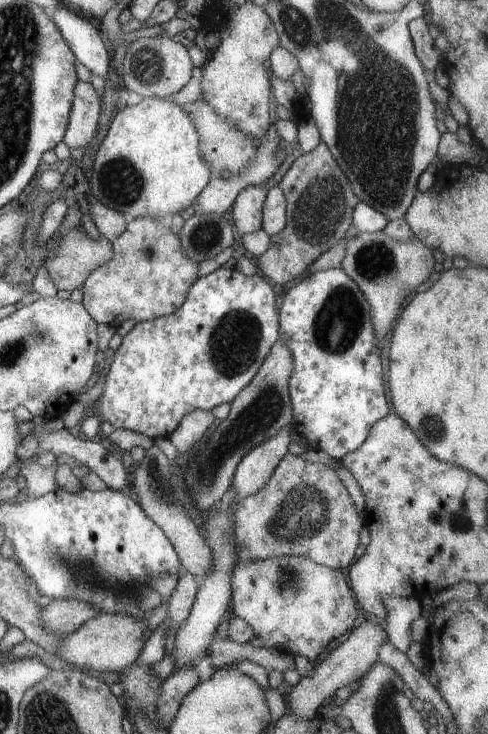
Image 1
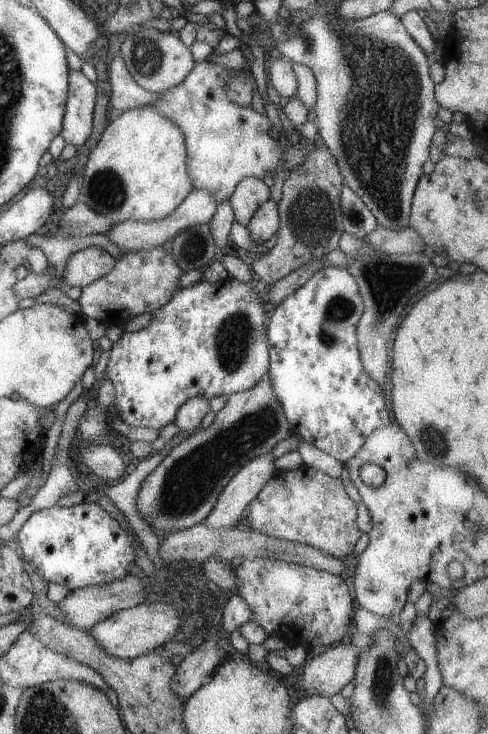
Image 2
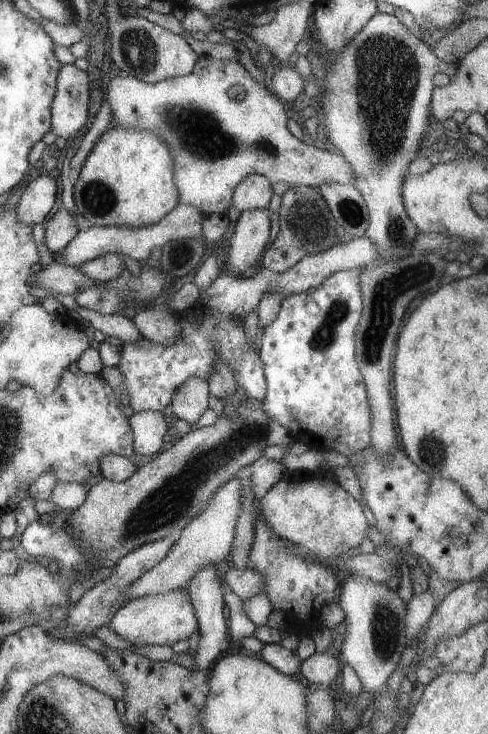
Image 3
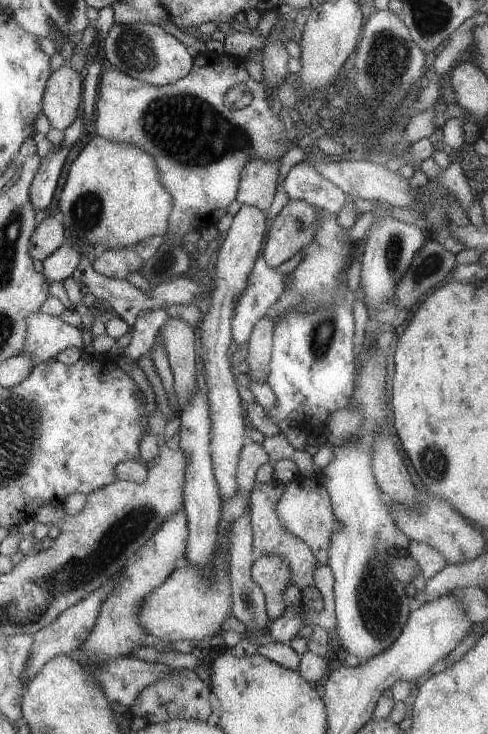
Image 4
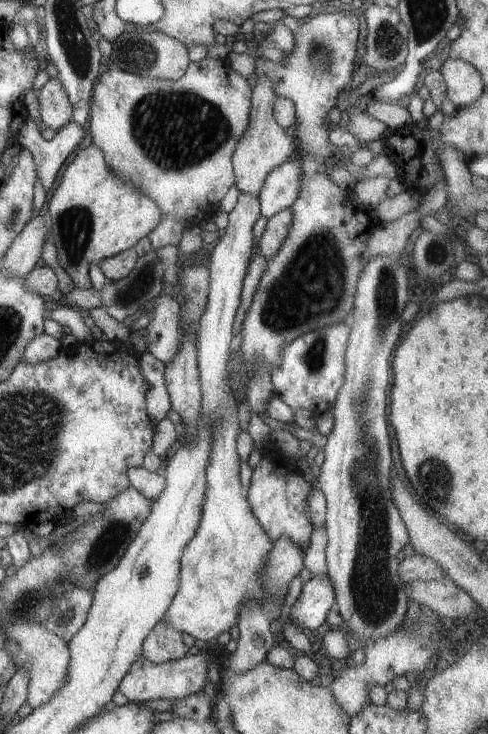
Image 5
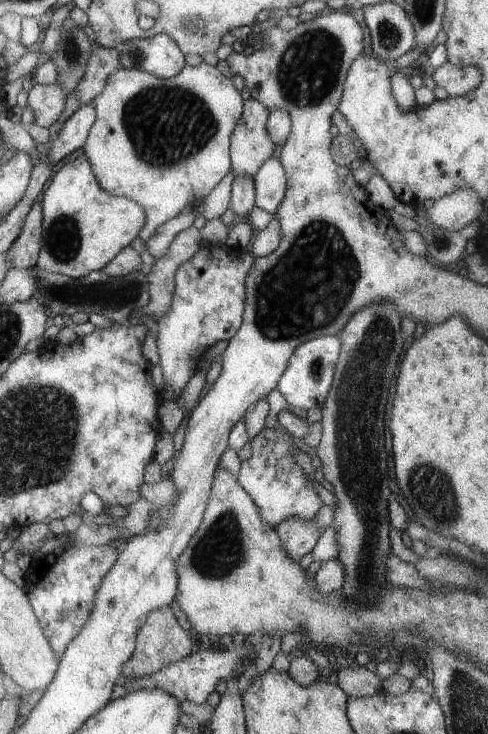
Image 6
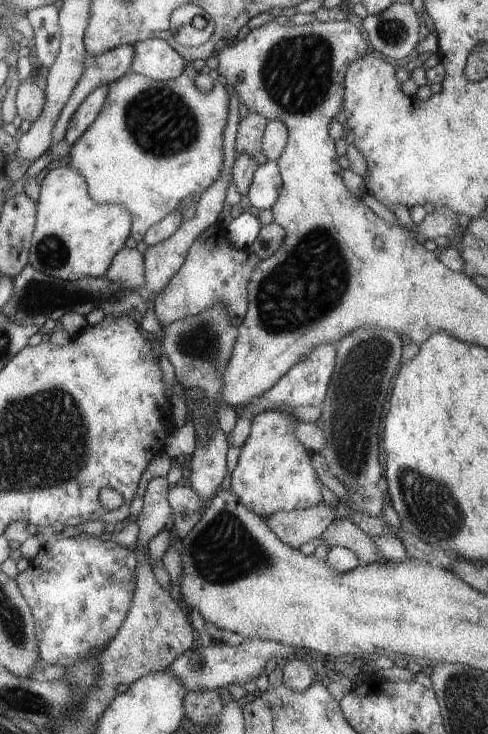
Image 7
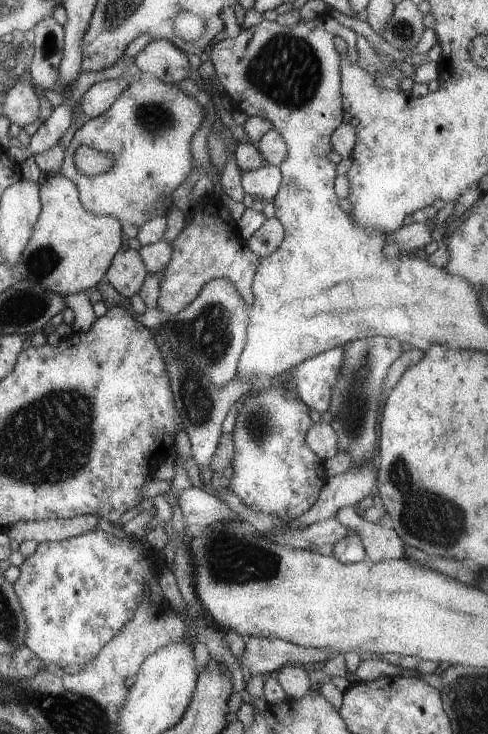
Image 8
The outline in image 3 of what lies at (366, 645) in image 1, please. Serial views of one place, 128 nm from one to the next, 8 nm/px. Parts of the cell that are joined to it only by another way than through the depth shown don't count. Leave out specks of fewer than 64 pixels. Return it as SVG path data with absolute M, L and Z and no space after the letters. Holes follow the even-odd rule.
M315 651L309 657L301 661L299 670L309 682L310 688L327 686L334 681L339 673L339 664L343 664L339 657Z

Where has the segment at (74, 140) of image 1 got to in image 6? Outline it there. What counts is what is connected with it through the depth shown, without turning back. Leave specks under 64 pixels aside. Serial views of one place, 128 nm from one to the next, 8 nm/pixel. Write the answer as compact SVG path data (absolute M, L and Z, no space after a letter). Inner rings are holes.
M33 82L26 94L26 106L31 109L34 124L48 128L56 121L63 108L65 92L57 85L42 85Z

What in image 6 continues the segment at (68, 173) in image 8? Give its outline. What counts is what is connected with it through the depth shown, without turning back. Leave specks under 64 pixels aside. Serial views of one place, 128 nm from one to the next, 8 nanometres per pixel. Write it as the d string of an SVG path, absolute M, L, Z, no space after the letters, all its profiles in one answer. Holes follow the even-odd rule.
M204 62L194 67L184 65L174 77L168 79L160 79L159 77L137 69L115 69L110 76L107 77L101 92L92 98L91 103L94 110L94 121L88 130L85 142L82 144L83 155L86 156L92 168L94 179L97 180L98 186L101 187L103 191L110 194L111 197L131 199L143 209L144 226L137 232L137 238L139 238L139 240L146 241L149 236L151 236L156 226L173 218L185 205L197 206L212 187L221 182L225 173L230 169L230 156L228 151L230 134L242 113L242 106L244 103L241 101L240 92L238 93L233 87L231 78L220 74L219 70L216 70L215 67L207 66Z

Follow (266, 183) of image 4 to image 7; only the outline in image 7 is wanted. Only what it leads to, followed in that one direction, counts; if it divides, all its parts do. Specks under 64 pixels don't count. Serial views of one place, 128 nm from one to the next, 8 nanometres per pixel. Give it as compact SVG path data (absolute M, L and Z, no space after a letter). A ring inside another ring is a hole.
M255 110L247 112L247 115L239 120L235 132L234 150L236 154L249 154L256 164L267 161L261 147L262 135L268 119Z

